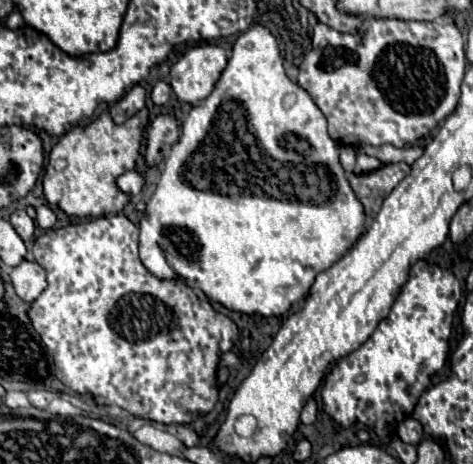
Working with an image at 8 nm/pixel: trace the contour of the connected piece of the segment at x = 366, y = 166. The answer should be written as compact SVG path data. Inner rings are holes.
M358 155L358 161L356 161L356 169L354 173L370 173L370 171L376 171L380 167L380 161L376 157L370 157L370 155Z

